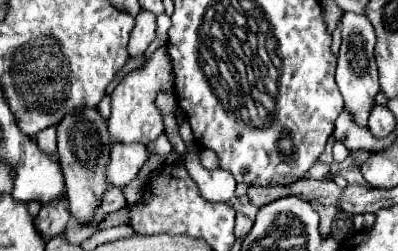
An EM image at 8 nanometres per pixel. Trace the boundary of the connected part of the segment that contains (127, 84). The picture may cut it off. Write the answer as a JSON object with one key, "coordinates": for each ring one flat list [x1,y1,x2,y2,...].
{"coordinates":[[159,48,155,54,149,58,145,68,139,68,131,74,127,74,119,86,111,94,111,118,109,118,109,134,113,142,141,142,149,144,157,136,163,134,163,116,155,106,155,98,159,92,173,88,173,68,171,60,167,62,167,50]]}

